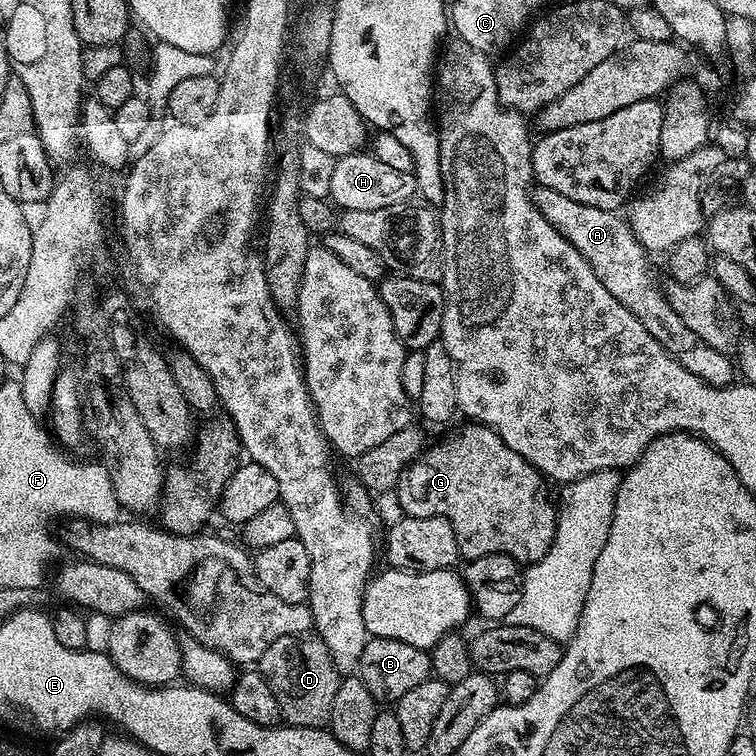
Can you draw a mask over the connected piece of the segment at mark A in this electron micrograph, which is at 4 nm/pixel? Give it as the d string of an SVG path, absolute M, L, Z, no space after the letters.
M536 186L531 193L546 222L550 222L550 226L554 226L554 230L558 230L558 234L562 234L562 238L566 238L566 242L570 242L570 246L574 246L574 250L578 250L586 262L590 262L590 270L598 274L598 282L602 282L602 286L606 286L606 290L610 290L610 294L614 294L614 298L618 298L618 302L622 302L622 306L626 306L626 310L630 310L634 318L646 326L650 338L654 338L654 342L658 342L666 354L686 366L690 374L698 374L702 382L719 388L733 383L734 364L728 361L731 360L729 353L714 350L711 344L702 342L702 338L698 338L698 334L694 334L694 330L690 330L690 326L686 326L686 322L674 314L674 308L664 296L661 281L656 281L652 273L649 251L635 237L623 215L598 210L598 206L582 206L582 202L565 198L563 194L558 194L558 190Z

